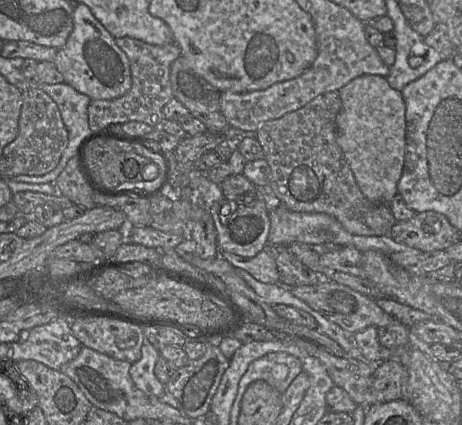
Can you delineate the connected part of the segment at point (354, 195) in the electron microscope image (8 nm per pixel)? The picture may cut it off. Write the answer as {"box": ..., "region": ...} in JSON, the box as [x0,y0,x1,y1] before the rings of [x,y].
{"box":[255,91,396,236],"region":[[[337,91],[318,95],[306,105],[282,117],[259,125],[255,137],[260,143],[270,167],[270,187],[279,203],[292,212],[324,213],[335,218],[350,234],[359,236],[389,235],[396,219],[390,205],[369,201],[356,183],[336,141],[336,117],[341,109]]]}

